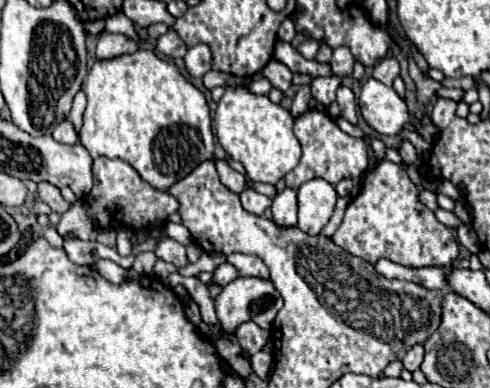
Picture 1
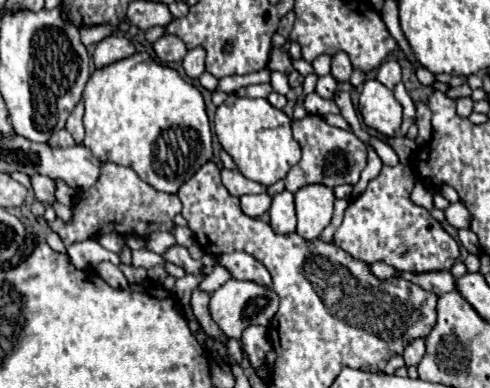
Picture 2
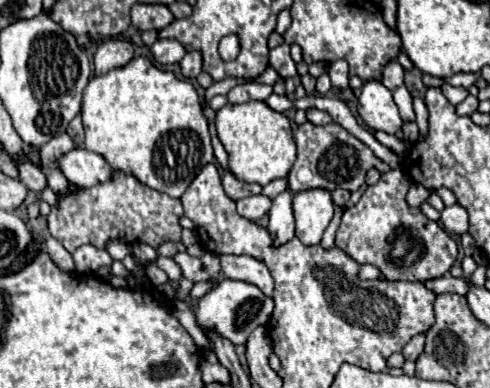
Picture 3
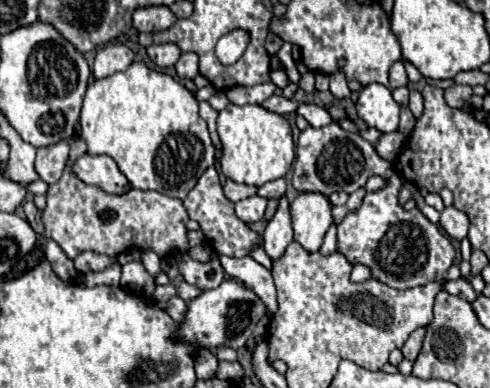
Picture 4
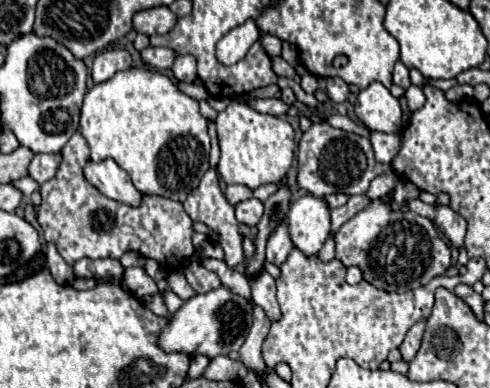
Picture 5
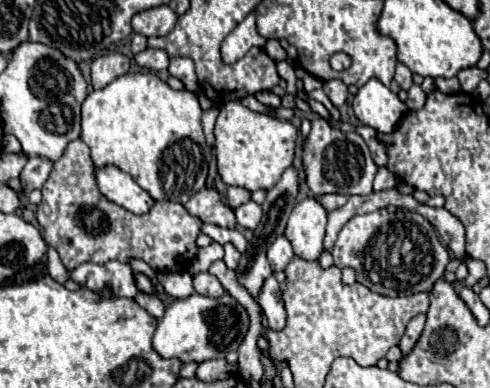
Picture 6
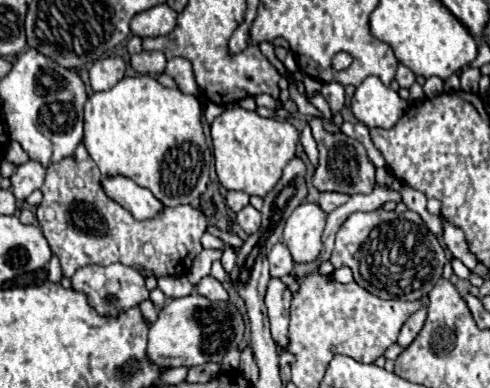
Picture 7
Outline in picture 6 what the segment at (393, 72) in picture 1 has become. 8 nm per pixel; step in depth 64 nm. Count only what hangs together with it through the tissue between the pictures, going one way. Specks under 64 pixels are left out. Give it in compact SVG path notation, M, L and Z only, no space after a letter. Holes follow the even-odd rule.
M396 64L396 74L394 74L394 80L400 84L402 90L408 90L412 86L412 72L404 66L404 64Z

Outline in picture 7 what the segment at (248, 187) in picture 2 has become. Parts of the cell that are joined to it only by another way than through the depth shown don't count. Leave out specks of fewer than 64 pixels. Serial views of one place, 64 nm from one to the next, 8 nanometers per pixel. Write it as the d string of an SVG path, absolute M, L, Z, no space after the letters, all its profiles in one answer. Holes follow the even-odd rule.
M230 190L230 192L226 194L226 202L228 202L230 210L234 210L234 212L242 210L244 206L248 206L248 200L250 200L250 196L248 196L246 192L238 192L238 190Z

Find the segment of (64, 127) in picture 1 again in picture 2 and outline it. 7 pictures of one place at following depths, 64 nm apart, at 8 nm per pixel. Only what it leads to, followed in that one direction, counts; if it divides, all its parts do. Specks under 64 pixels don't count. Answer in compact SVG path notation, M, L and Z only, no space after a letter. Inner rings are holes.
M62 128L62 130L54 132L54 134L52 134L52 138L50 138L50 142L52 142L52 144L56 144L56 146L74 146L74 144L76 144L76 142L74 142L74 138L72 138L72 134L70 134L66 128Z

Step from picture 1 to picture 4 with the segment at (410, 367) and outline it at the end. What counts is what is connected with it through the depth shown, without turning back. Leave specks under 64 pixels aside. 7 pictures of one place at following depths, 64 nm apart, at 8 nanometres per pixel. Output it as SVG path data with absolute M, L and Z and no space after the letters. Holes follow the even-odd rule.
M418 328L416 332L412 332L412 336L406 340L406 344L402 346L402 354L404 354L404 358L408 358L408 360L416 360L416 356L420 354L420 350L422 350L422 342L424 342L424 334L426 334L426 330L424 328Z

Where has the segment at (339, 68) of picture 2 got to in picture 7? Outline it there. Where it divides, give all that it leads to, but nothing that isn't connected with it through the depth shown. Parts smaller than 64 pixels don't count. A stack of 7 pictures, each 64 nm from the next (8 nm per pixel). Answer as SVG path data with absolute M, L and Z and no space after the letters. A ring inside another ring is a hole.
M328 82L328 84L322 86L320 92L328 100L328 104L332 108L332 114L342 110L342 106L344 106L344 86L340 82Z

